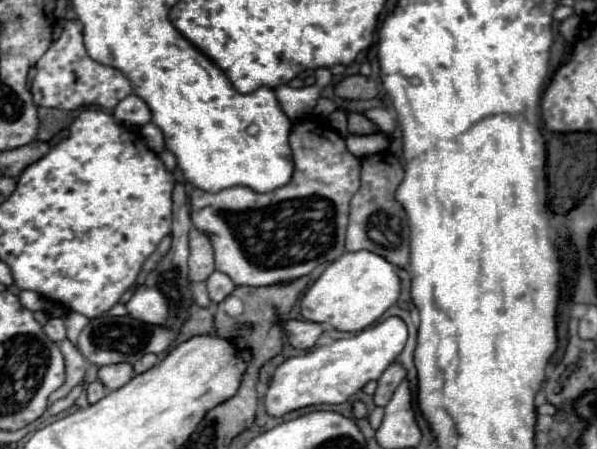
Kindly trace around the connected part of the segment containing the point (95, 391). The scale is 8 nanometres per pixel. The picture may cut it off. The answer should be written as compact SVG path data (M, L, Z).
M93 381L87 385L87 393L89 393L89 403L97 403L101 397L105 397L107 389L101 381Z

